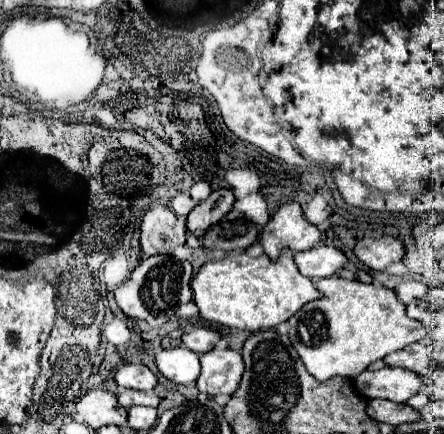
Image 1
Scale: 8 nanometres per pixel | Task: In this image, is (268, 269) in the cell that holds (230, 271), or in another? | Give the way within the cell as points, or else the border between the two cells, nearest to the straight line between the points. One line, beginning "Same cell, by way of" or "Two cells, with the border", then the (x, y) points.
Same cell, by way of (251, 268)

